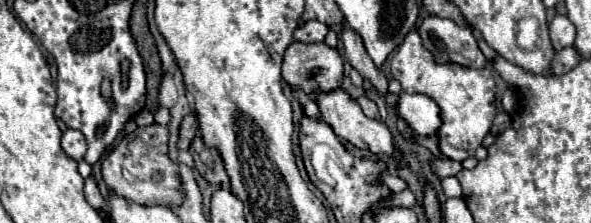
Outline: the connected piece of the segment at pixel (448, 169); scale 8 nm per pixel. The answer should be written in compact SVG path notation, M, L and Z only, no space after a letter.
M439 158L439 160L435 160L431 166L433 166L433 170L435 170L441 178L455 176L459 170L463 170L461 162L455 162L455 160L449 160L449 158Z

